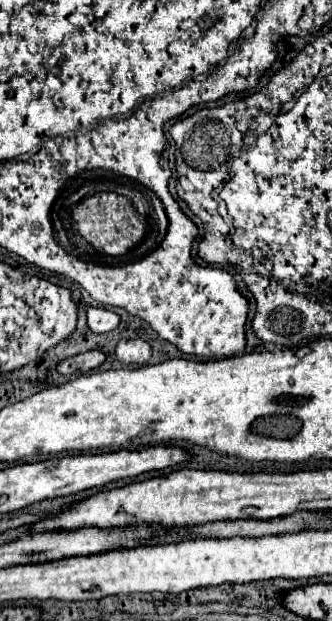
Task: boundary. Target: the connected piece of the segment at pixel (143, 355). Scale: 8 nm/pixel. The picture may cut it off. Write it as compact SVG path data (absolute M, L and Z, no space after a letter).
M139 338L119 340L115 356L123 364L145 364L151 358L151 346Z

